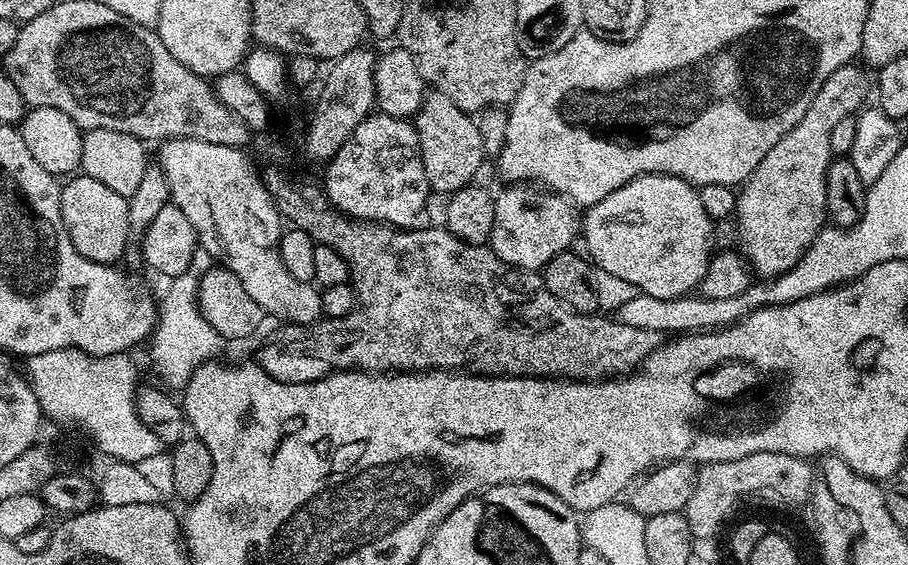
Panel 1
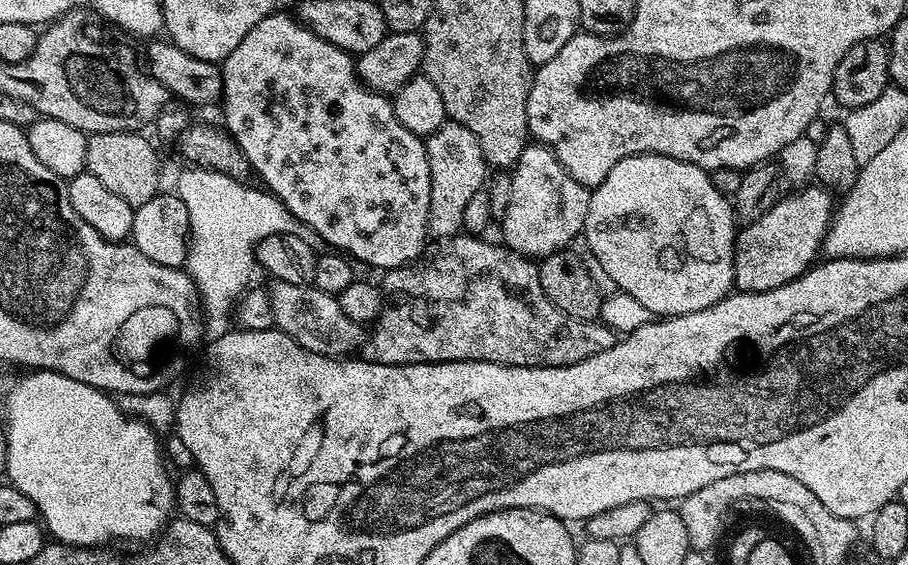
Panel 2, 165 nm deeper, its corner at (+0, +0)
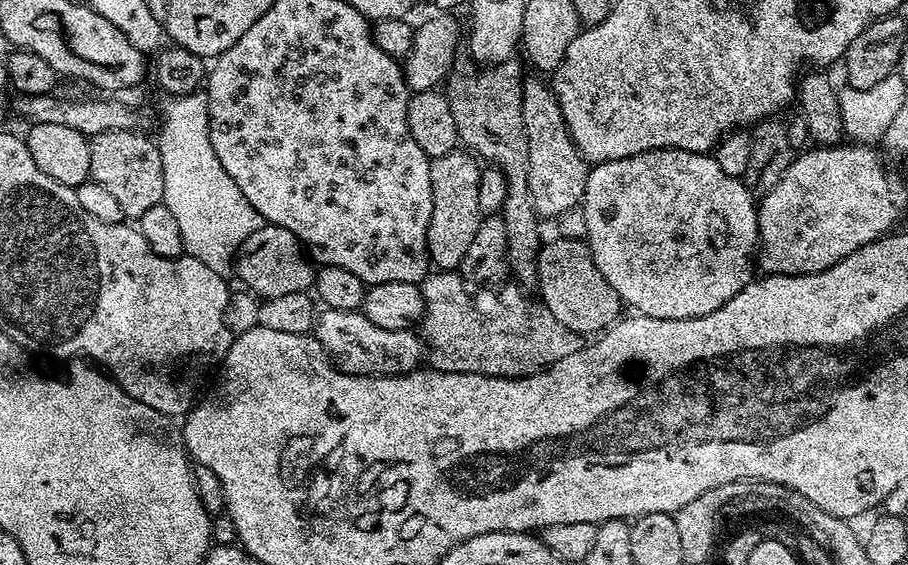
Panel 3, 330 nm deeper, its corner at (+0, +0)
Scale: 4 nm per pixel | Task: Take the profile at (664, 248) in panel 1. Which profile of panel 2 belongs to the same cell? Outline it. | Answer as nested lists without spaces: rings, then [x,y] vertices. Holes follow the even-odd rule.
[[[649,154],[647,156],[622,158],[622,162],[618,162],[618,166],[614,166],[614,170],[610,170],[610,174],[606,174],[606,178],[601,184],[591,189],[583,232],[589,240],[590,250],[593,251],[594,258],[598,258],[603,269],[610,274],[616,283],[617,289],[646,306],[646,309],[652,312],[653,317],[667,318],[669,316],[690,314],[698,310],[706,310],[729,295],[730,289],[734,284],[732,262],[736,251],[737,231],[736,215],[732,212],[729,197],[722,196],[718,194],[718,190],[714,190],[714,182],[705,169],[694,166],[690,162],[675,160],[669,156],[653,156]]]

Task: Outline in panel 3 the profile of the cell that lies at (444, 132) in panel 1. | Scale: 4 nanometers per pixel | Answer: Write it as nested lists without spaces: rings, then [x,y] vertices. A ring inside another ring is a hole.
[[[467,150],[442,154],[430,163],[432,209],[430,210],[430,226],[426,230],[426,242],[428,243],[428,259],[437,269],[459,269],[470,247],[470,242],[478,231],[482,219],[478,206],[481,171],[477,157]]]

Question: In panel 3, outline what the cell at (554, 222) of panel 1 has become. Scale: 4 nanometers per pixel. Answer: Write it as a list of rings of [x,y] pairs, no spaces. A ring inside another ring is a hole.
[[[525,79],[522,90],[522,122],[526,122],[526,142],[530,142],[530,198],[536,207],[536,214],[541,218],[559,218],[566,213],[581,207],[590,165],[572,140],[570,130],[566,126],[566,118],[562,118],[562,110],[558,106],[556,96],[551,87],[540,80]]]

